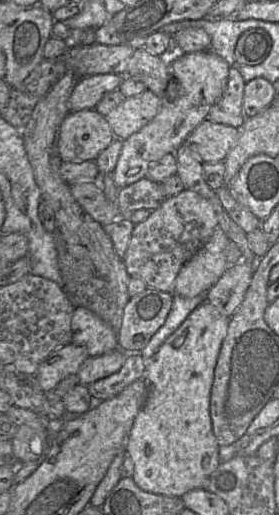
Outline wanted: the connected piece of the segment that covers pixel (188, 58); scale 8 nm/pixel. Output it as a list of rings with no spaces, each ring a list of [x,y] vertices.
[[[206,50],[193,53],[176,53],[169,59],[171,76],[179,82],[179,96],[160,97],[161,106],[156,116],[141,130],[123,141],[113,179],[118,189],[125,188],[146,178],[153,162],[168,153],[175,154],[191,132],[205,119],[210,108],[222,97],[230,65],[217,54]]]

